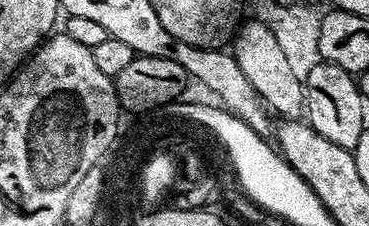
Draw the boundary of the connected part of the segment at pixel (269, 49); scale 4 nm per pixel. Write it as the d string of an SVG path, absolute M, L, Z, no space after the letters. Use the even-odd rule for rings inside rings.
M256 18L250 19L250 24L245 24L236 33L237 41L231 45L234 58L239 62L239 70L247 74L247 82L255 86L261 99L278 117L295 120L303 112L303 84L296 80L286 61L286 55L279 48L278 39L263 21ZM277 111L277 112L276 112Z

